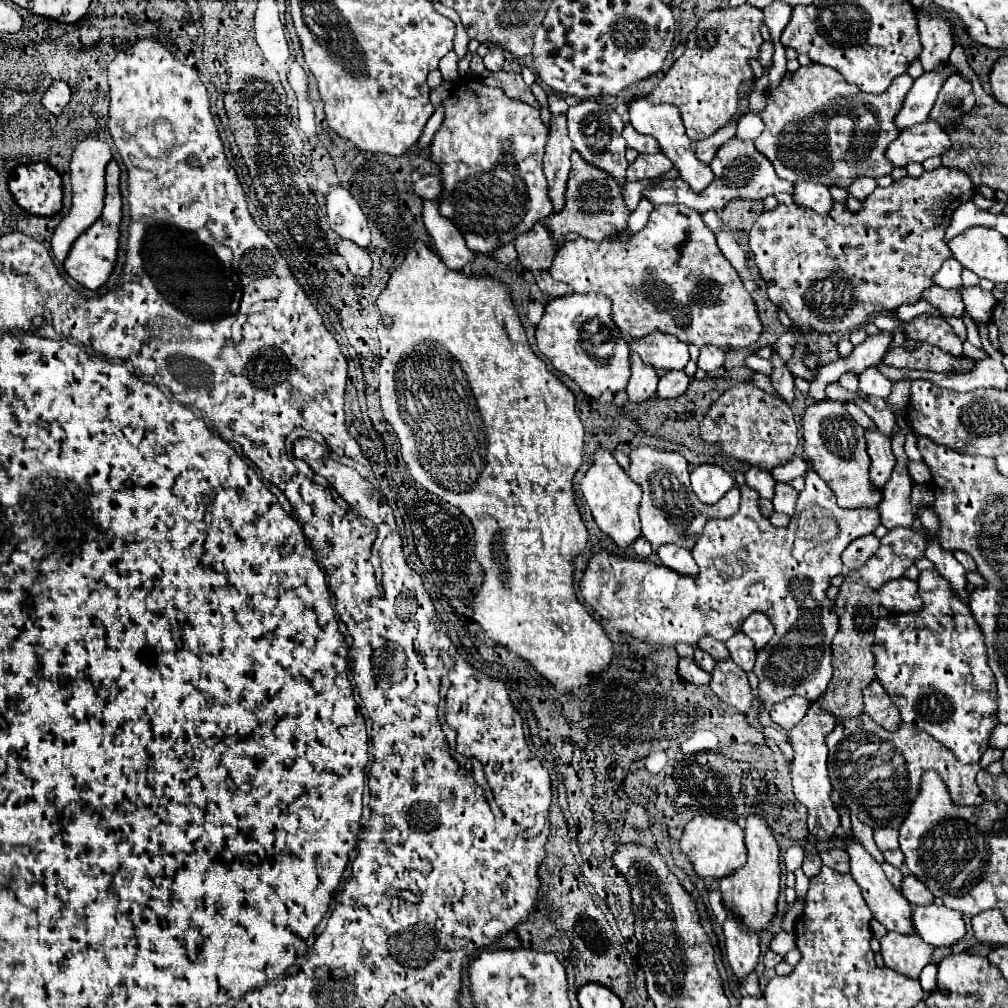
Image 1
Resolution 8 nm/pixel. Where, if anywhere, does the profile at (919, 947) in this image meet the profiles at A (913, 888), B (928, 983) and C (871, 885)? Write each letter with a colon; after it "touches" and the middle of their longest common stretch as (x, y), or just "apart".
A: apart
B: touches (922, 969)
C: touches (901, 933)

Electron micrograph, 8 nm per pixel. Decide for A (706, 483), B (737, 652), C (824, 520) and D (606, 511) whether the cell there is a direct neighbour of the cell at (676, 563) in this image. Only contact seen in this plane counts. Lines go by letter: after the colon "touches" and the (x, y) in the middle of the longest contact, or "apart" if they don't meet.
A: apart
B: apart
C: touches (683, 574)
D: apart

